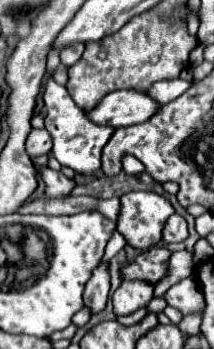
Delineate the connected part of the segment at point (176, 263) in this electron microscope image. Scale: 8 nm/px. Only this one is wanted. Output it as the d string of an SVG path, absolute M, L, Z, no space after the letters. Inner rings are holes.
M179 250L173 252L171 260L169 260L169 276L163 278L157 286L155 286L155 298L161 298L175 282L179 282L179 278L187 278L193 274L193 252L191 250Z

